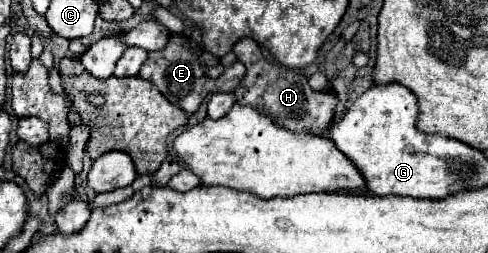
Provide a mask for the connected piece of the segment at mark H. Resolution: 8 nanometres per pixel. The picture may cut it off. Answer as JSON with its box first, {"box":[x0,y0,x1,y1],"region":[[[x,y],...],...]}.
{"box":[233,37,339,135],"region":[[[243,37],[235,43],[233,53],[237,59],[245,65],[247,73],[241,79],[241,85],[233,89],[235,103],[249,105],[253,109],[259,109],[259,113],[265,113],[269,119],[273,119],[279,127],[289,129],[293,133],[309,133],[309,135],[323,135],[333,121],[335,109],[339,105],[339,99],[335,93],[327,91],[313,91],[307,83],[307,77],[301,71],[293,71],[287,67],[279,67],[263,57],[259,53],[259,45]]]}

